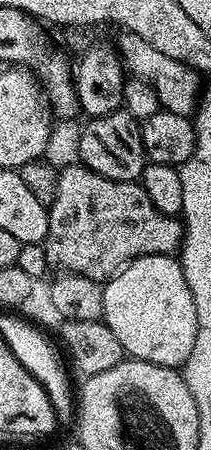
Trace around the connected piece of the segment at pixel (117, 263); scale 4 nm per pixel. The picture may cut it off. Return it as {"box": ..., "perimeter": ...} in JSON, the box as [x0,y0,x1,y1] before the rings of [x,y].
{"box":[43,164,185,283],"perimeter":[[[74,164],[57,175],[57,191],[54,200],[47,206],[49,211],[49,231],[43,243],[47,252],[50,271],[66,274],[82,274],[99,283],[106,283],[124,266],[143,256],[152,254],[176,255],[185,237],[185,228],[180,217],[164,214],[151,204],[147,192],[140,181],[120,182],[111,180],[91,168]]]}

